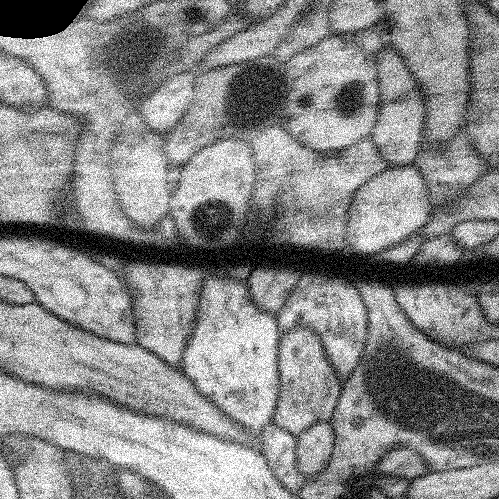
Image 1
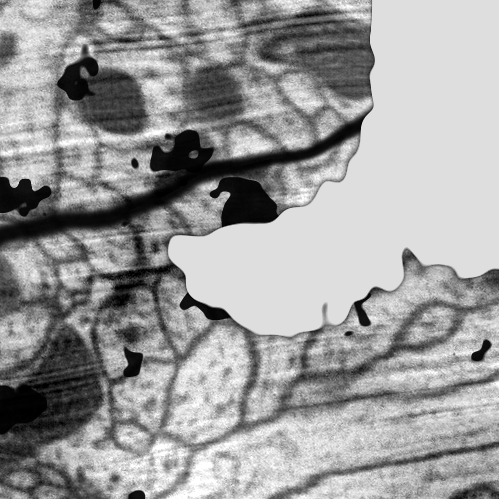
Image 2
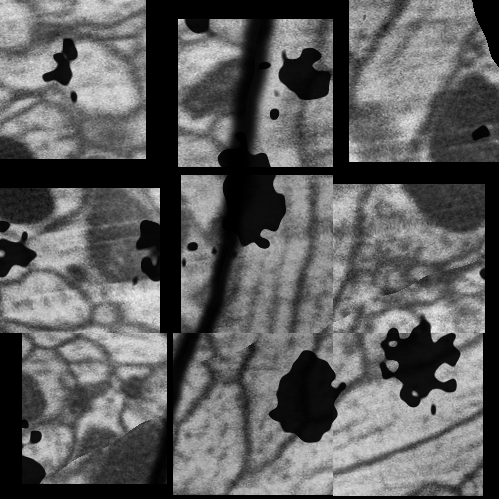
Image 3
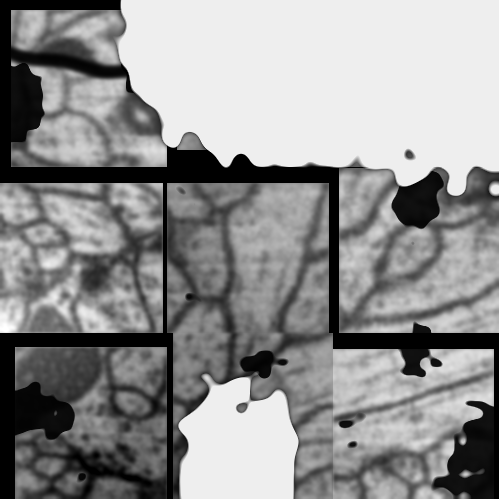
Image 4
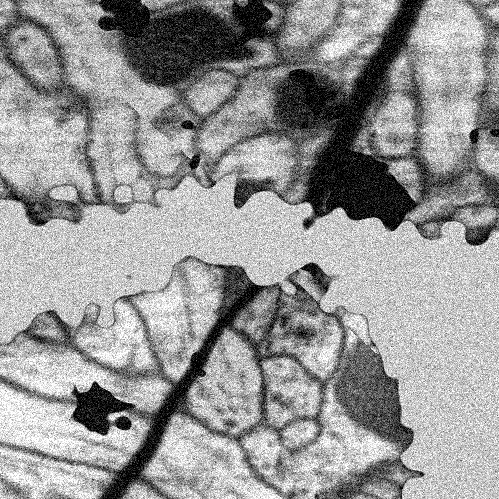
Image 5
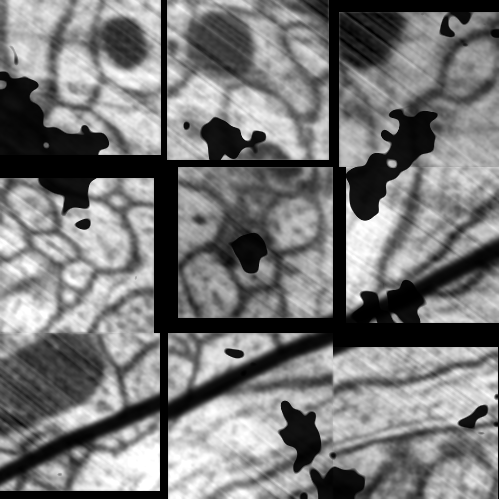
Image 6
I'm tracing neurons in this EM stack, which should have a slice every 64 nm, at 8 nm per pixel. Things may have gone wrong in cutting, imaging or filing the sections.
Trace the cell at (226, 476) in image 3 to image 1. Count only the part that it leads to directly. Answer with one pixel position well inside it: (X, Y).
(229, 354)

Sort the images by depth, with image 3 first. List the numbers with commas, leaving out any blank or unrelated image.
3, 4, 2, 5, 6, 1

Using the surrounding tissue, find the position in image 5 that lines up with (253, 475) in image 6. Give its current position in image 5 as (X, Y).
(167, 496)

